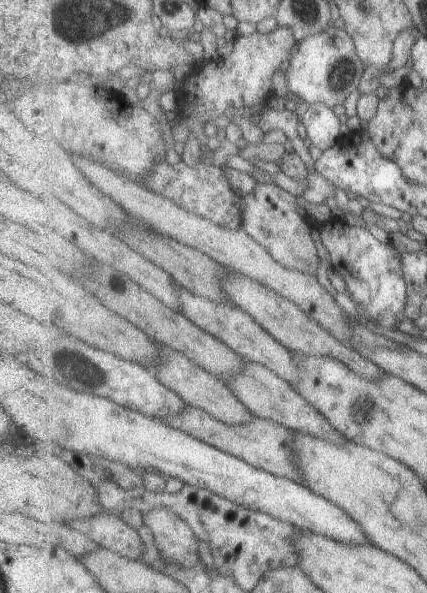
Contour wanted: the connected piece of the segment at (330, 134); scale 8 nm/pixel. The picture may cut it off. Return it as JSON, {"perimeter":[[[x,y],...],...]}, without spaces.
{"perimeter":[[[316,103],[302,108],[308,137],[323,151],[330,150],[343,137],[343,118],[329,104]]]}

